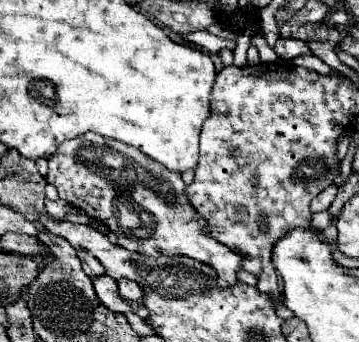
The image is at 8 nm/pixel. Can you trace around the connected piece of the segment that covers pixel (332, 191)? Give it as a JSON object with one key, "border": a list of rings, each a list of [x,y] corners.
{"border":[[[330,184],[326,190],[322,190],[322,192],[312,200],[312,204],[310,204],[312,212],[328,210],[330,204],[332,204],[332,200],[334,200],[334,196],[336,196],[336,192],[338,192],[338,186],[336,186],[336,184]]]}

